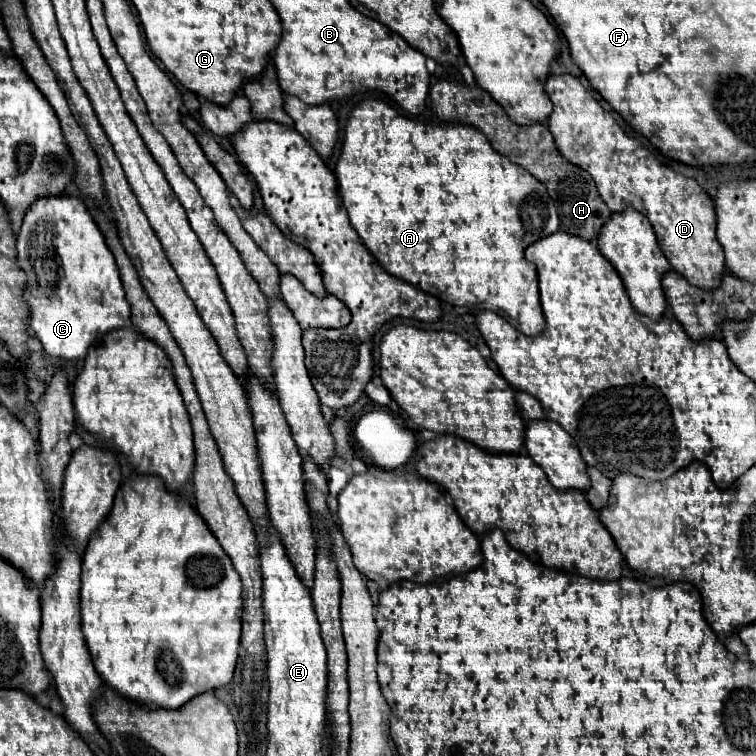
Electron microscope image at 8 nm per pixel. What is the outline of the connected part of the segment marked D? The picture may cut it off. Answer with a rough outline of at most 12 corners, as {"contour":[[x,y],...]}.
{"contour":[[576,76],[548,128],[610,212],[648,216],[670,266],[726,270],[712,198],[628,136]]}

